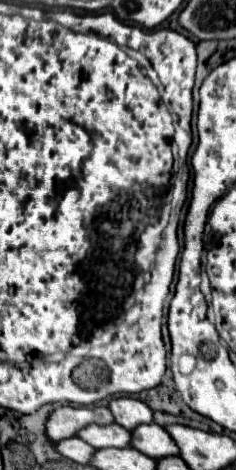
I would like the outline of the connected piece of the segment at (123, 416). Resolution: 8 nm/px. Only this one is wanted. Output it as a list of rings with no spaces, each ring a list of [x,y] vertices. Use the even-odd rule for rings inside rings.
[[[116,398],[116,400],[110,400],[108,410],[112,412],[114,422],[124,426],[126,430],[134,430],[134,426],[152,422],[152,410],[146,408],[146,404],[136,400],[136,398]]]

